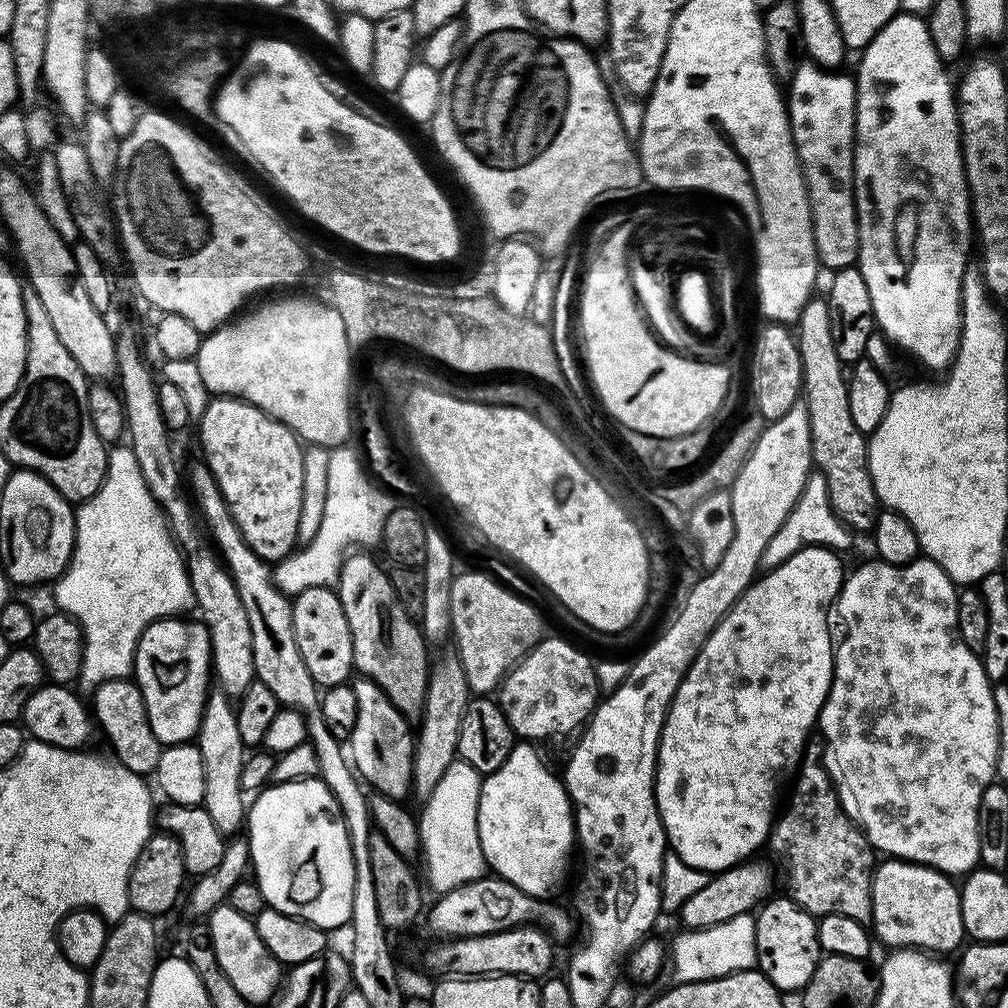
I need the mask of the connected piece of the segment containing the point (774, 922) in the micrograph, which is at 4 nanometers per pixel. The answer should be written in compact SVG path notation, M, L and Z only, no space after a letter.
M772 898L759 905L755 918L756 968L766 978L770 978L770 982L775 988L779 988L781 993L799 993L810 982L822 955L816 929L817 917L802 910L791 898Z

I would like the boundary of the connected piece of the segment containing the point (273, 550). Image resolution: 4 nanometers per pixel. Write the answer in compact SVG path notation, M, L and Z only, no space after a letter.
M230 396L209 399L204 413L198 419L198 425L200 444L204 447L202 460L217 480L242 538L265 562L286 559L298 544L296 531L302 506L302 458L305 449L296 433L291 432L280 420L258 410L253 404Z

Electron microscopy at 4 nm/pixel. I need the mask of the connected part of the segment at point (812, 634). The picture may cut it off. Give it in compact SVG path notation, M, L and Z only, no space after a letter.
M803 548L790 558L786 558L784 564L765 571L751 588L744 591L744 595L726 613L720 625L710 633L708 641L701 646L700 653L692 660L688 673L682 678L672 698L657 747L656 779L653 783L656 809L660 814L665 839L671 851L679 856L681 862L691 868L700 869L704 874L715 874L726 868L733 868L745 858L757 853L754 851L767 843L776 812L774 802L778 778L787 768L795 769L799 765L804 754L804 746L817 727L820 707L823 706L832 685L834 640L831 640L831 636L838 638L843 636L845 628L843 612L840 612L840 600L846 568L840 565L840 560L836 556L839 555L830 548Z

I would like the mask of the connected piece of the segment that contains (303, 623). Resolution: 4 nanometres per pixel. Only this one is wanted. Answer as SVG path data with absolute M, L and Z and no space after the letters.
M331 587L308 588L293 597L291 609L299 654L317 687L329 688L345 683L354 668L353 650L339 593Z

